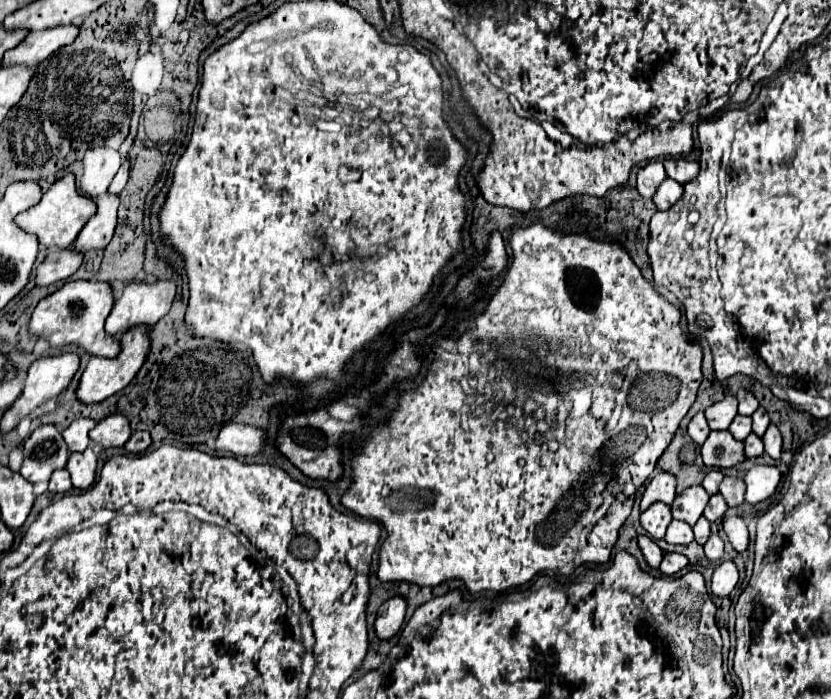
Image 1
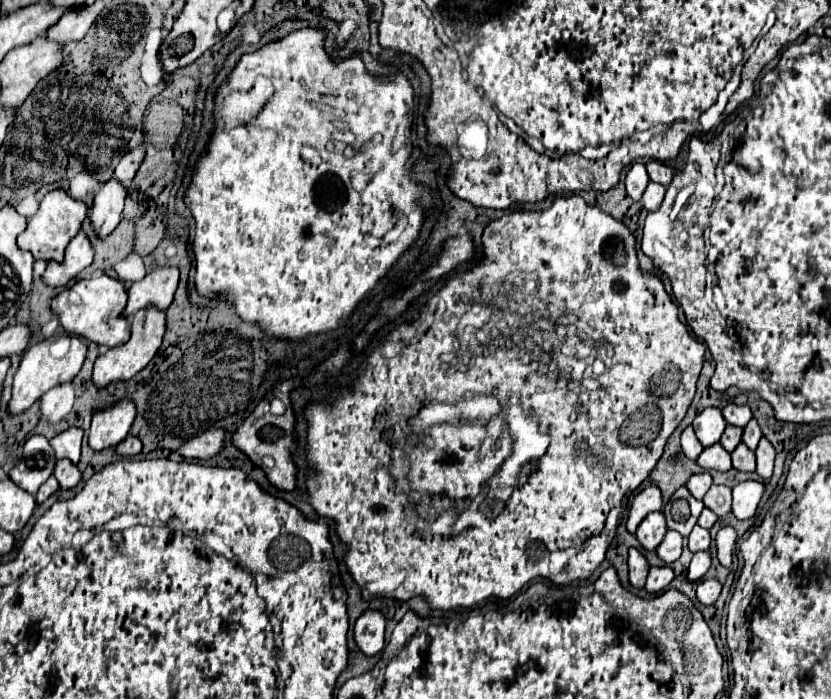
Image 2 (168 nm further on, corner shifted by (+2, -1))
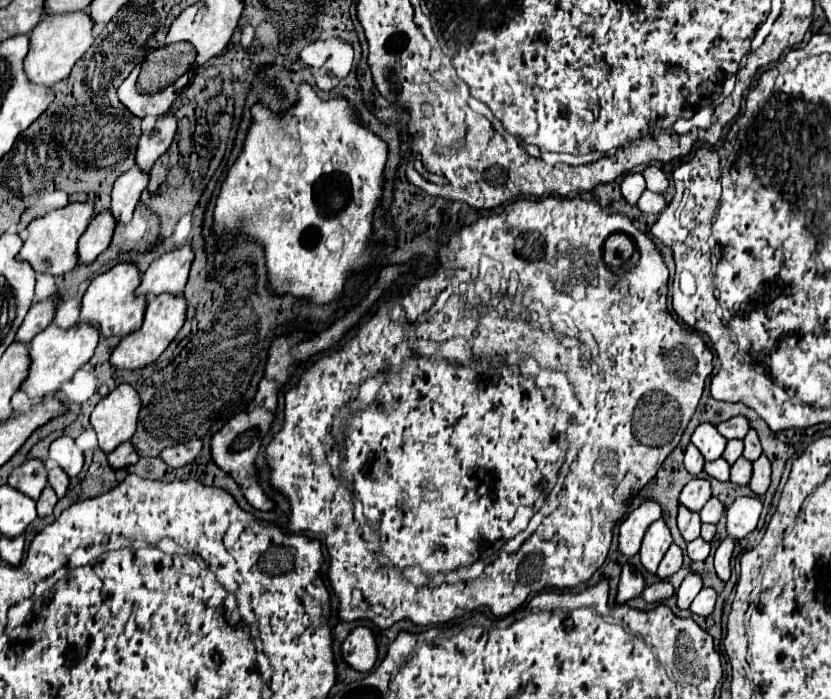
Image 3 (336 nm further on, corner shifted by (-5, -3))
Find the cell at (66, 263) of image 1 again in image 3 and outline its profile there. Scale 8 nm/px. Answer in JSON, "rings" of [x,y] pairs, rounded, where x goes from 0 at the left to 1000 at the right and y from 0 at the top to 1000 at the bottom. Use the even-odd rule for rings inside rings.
{"rings":[[[125,300],[111,312],[106,329],[101,332],[101,338],[94,349],[94,363],[96,363],[99,378],[113,375],[116,366],[130,355],[137,326],[140,326],[140,315],[135,315],[132,300]]]}

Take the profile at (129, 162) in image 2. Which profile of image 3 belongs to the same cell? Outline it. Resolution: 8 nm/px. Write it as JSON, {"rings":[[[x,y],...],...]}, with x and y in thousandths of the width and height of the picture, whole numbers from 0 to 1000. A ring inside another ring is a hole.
{"rings":[[[207,163],[190,169],[181,189],[173,189],[166,200],[164,237],[173,246],[181,246],[185,232],[205,212],[212,192],[212,169]]]}

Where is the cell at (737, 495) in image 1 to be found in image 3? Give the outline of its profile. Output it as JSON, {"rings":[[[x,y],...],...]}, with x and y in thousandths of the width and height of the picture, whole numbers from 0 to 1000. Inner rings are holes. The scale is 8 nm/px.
{"rings":[[[854,712],[847,721],[847,727],[842,730],[842,747],[845,750],[862,750],[869,738],[871,738],[871,724],[862,712]]]}

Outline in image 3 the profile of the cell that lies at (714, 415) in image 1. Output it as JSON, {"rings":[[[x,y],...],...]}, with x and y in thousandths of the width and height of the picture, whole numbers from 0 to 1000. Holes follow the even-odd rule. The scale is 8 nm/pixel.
{"rings":[[[847,604],[842,607],[835,621],[833,621],[833,635],[842,644],[842,649],[847,652],[847,658],[862,658],[869,652],[871,641],[874,641],[874,627],[864,621],[862,609]]]}

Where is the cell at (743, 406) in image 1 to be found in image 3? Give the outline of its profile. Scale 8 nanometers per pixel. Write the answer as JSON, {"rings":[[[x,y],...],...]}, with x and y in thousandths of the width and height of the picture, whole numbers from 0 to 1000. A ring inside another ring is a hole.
{"rings":[[[886,595],[886,598],[881,598],[881,601],[874,601],[874,604],[869,604],[869,607],[864,607],[862,609],[864,612],[864,618],[874,627],[874,629],[893,629],[895,624],[898,624],[898,618],[900,618],[900,604],[898,604],[898,598],[893,598],[893,595]]]}

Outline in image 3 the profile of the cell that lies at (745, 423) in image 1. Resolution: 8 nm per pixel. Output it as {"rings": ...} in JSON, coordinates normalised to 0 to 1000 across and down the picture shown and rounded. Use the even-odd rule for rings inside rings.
{"rings":[[[876,629],[876,635],[874,635],[874,644],[871,644],[871,649],[869,649],[869,655],[881,667],[890,652],[893,652],[893,641],[895,641],[895,635],[893,635],[893,629]]]}

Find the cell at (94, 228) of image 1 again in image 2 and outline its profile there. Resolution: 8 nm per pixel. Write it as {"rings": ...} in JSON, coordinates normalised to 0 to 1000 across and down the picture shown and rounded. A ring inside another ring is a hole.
{"rings":[[[131,258],[119,272],[119,278],[114,280],[114,289],[110,295],[107,312],[110,312],[112,329],[114,329],[114,335],[119,340],[131,338],[141,326],[143,312],[146,312],[150,280],[153,280],[153,272],[141,258]]]}

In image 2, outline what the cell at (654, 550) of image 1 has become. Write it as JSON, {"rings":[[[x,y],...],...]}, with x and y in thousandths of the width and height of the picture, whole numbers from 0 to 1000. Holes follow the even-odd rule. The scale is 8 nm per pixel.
{"rings":[[[757,784],[757,830],[759,830],[759,838],[774,841],[776,830],[779,830],[779,818],[781,818],[779,798],[767,784]]]}

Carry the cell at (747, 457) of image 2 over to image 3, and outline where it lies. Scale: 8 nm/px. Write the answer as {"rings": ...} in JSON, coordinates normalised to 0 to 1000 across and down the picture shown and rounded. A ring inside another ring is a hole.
{"rings":[[[888,655],[878,670],[878,690],[888,692],[888,695],[895,695],[895,692],[900,692],[900,687],[905,681],[903,675],[905,675],[905,661],[898,661],[895,655]]]}

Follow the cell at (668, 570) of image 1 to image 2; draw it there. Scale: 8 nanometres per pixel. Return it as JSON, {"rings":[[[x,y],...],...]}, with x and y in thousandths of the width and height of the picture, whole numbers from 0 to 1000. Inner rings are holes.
{"rings":[[[786,810],[786,813],[781,815],[779,835],[776,835],[779,847],[788,850],[788,847],[800,844],[800,841],[805,838],[805,833],[810,830],[810,824],[812,824],[812,818],[810,818],[805,810]]]}

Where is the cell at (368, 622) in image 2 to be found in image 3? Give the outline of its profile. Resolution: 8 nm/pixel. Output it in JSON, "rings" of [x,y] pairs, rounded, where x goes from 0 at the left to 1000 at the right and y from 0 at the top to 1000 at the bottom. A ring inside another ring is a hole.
{"rings":[[[438,896],[426,898],[409,924],[412,944],[428,961],[445,961],[452,947],[452,916]]]}

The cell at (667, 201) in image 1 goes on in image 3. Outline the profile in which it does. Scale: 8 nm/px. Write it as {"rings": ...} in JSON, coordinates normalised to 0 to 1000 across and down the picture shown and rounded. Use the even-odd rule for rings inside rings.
{"rings":[[[775,272],[773,280],[770,280],[770,286],[765,289],[765,295],[775,306],[794,306],[799,300],[799,295],[801,295],[801,286],[794,278]]]}

